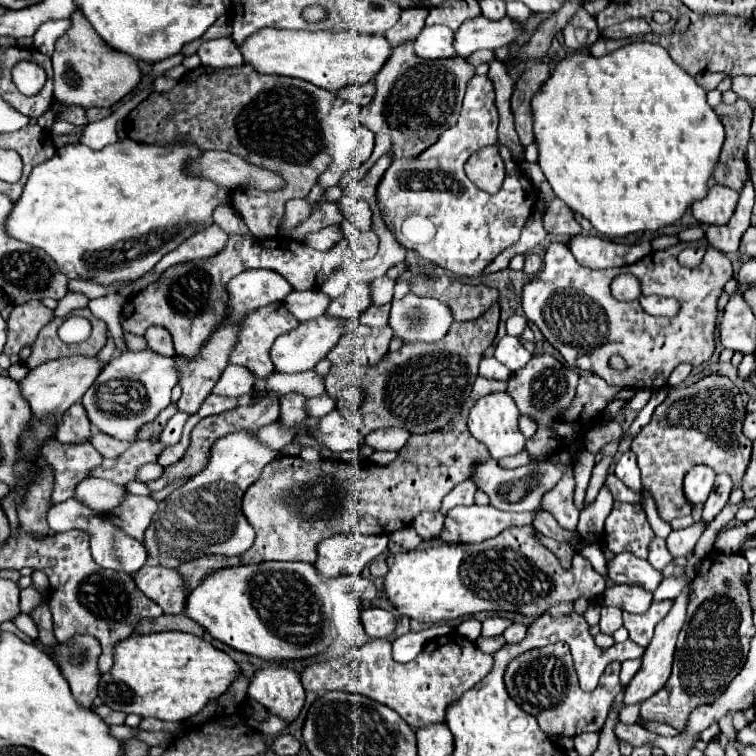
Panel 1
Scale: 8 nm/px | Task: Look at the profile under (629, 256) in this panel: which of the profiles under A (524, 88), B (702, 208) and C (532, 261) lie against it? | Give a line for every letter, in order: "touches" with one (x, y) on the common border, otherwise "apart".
A: apart
B: apart
C: apart

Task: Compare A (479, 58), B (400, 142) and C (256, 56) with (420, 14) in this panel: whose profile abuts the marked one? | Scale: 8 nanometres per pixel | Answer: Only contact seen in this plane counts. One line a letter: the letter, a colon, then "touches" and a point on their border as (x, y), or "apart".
A: apart
B: touches (403, 42)
C: touches (388, 41)

